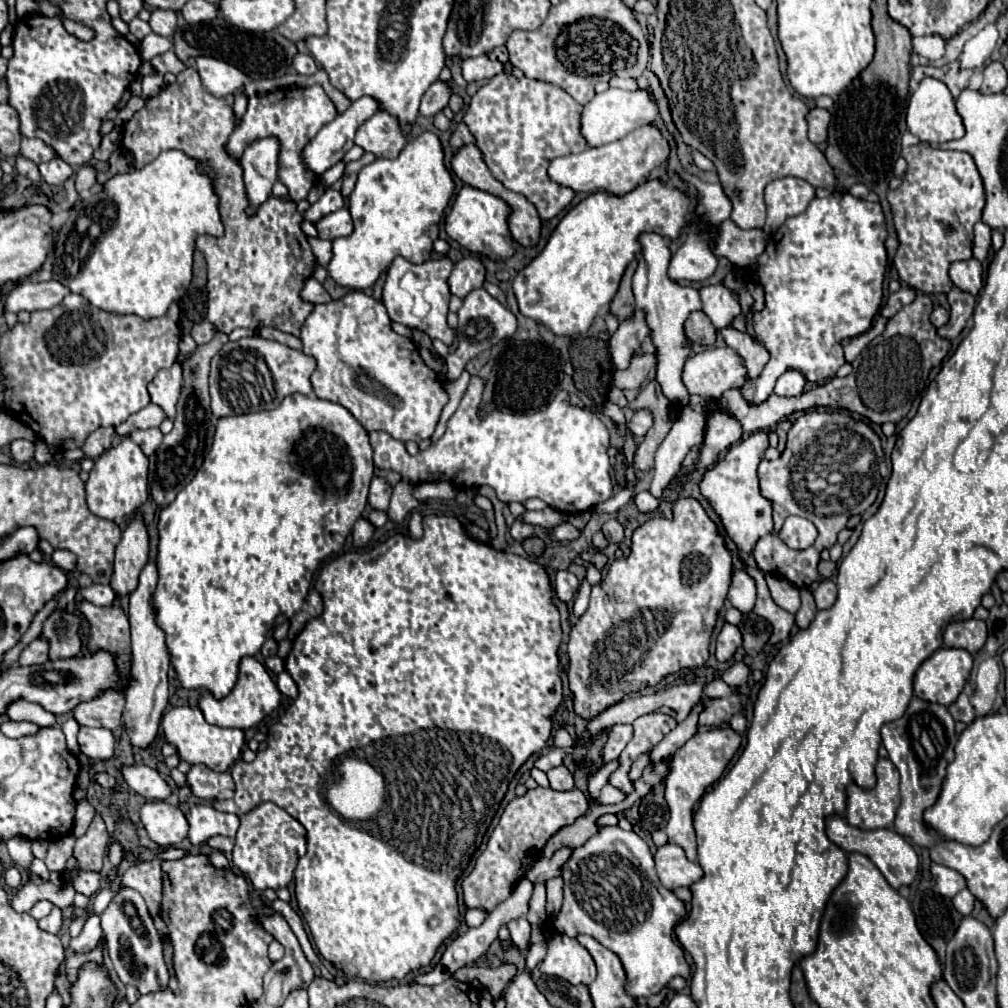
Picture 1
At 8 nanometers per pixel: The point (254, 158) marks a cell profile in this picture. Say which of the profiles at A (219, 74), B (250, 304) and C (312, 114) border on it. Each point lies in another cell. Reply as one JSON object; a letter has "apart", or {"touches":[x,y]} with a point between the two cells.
{"A":"apart","B":{"touches":[246,193]},"C":{"touches":[278,153]}}

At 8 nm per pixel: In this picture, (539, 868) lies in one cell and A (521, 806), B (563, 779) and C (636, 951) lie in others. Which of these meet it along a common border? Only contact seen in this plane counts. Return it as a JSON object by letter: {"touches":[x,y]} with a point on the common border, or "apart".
{"A":{"touches":[531,865]},"B":"apart","C":{"touches":[566,861]}}

